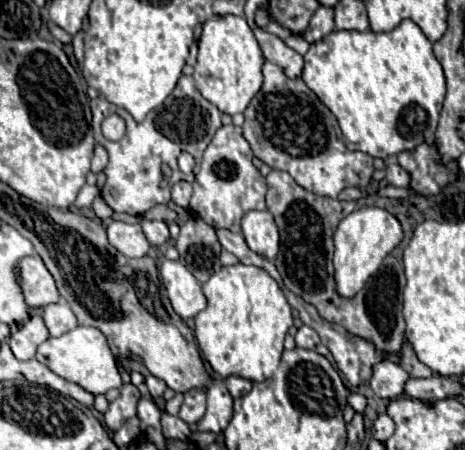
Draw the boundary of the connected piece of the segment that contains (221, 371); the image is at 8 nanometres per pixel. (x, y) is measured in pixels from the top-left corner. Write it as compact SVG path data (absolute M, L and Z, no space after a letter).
M223 266L205 284L207 308L195 316L195 338L203 358L221 376L263 382L273 376L283 354L283 340L293 326L291 306L279 284L257 266Z

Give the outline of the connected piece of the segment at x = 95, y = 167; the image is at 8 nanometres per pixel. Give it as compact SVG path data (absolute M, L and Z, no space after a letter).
M95 146L95 154L91 160L91 172L99 174L105 170L105 166L107 166L107 152L103 146Z

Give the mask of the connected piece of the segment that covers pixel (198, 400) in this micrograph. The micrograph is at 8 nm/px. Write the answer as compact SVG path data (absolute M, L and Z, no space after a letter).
M191 388L185 394L185 400L179 410L179 418L187 424L197 424L205 416L205 404L207 404L207 394L203 388Z

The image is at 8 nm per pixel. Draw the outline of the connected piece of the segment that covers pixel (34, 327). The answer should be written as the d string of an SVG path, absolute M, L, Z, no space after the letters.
M33 314L31 320L21 330L9 336L9 346L17 360L31 360L35 358L37 346L43 344L47 338L49 338L49 332L43 324L43 318L39 314Z

